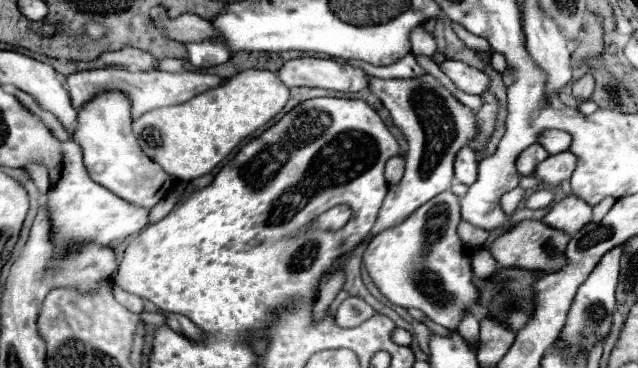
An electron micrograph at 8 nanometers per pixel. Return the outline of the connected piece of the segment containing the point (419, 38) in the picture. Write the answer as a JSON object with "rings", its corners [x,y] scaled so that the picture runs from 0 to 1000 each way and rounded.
{"rings":[[[661,71],[646,87],[646,147],[658,147],[668,158],[677,158],[683,147],[683,114]]]}

